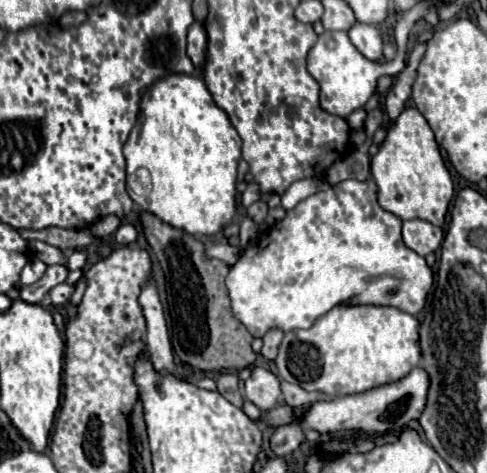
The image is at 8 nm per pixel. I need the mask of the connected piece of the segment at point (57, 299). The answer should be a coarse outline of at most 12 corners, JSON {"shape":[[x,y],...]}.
{"shape":[[67,283],[54,285],[50,289],[52,305],[60,307],[64,305],[74,285]]}

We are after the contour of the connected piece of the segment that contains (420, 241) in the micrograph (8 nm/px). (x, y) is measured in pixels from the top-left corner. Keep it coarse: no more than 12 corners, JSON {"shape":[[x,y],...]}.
{"shape":[[428,221],[402,225],[406,247],[424,257],[434,253],[444,231]]}

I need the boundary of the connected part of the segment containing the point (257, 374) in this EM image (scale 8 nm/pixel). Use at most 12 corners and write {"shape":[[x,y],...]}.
{"shape":[[254,367],[244,397],[260,411],[282,399],[280,377]]}

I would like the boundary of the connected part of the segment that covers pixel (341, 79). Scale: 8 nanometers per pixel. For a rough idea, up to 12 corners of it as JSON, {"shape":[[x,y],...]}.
{"shape":[[324,31],[308,51],[320,107],[346,117],[374,95],[382,63],[346,31]]}

